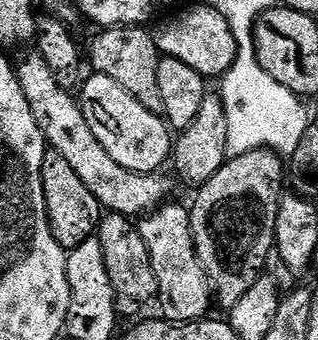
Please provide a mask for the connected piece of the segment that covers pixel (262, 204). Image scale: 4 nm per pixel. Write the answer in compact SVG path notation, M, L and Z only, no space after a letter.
M267 148L264 150L257 150L256 152L248 152L244 156L236 156L229 159L222 167L220 172L216 172L216 176L212 176L212 180L208 180L203 186L197 187L194 198L194 206L189 207L190 211L190 227L192 228L192 236L194 237L194 247L198 249L198 259L204 268L204 272L210 281L211 291L216 295L216 302L223 306L223 311L230 311L233 306L240 304L240 299L244 296L244 292L248 292L248 288L252 288L252 284L256 284L258 278L263 277L266 269L266 257L270 250L275 249L274 233L276 232L276 216L278 209L284 197L284 189L282 190L282 182L284 186L284 162L274 155L273 149Z

